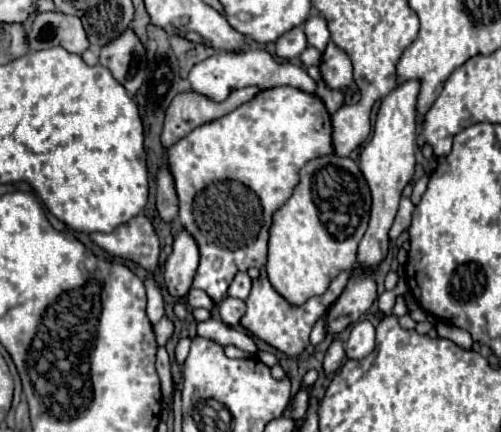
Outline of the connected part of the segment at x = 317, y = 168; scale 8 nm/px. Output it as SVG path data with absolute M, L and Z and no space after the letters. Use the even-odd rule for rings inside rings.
M322 156L302 168L294 196L274 214L266 272L274 290L292 306L328 290L330 282L356 262L356 246L370 218L370 190L352 158Z

